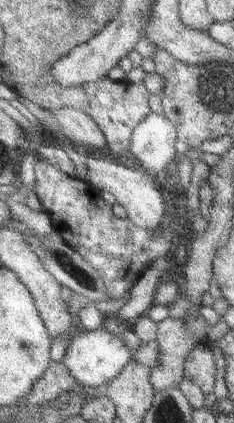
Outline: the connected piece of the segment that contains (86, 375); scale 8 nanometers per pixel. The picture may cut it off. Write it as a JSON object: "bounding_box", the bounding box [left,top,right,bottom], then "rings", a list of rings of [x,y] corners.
{"bounding_box":[63,327,134,388],"rings":[[[99,327],[95,330],[81,331],[76,338],[71,339],[63,362],[81,386],[99,388],[121,374],[129,362],[133,361],[133,357],[134,351],[125,345],[121,337]]]}

